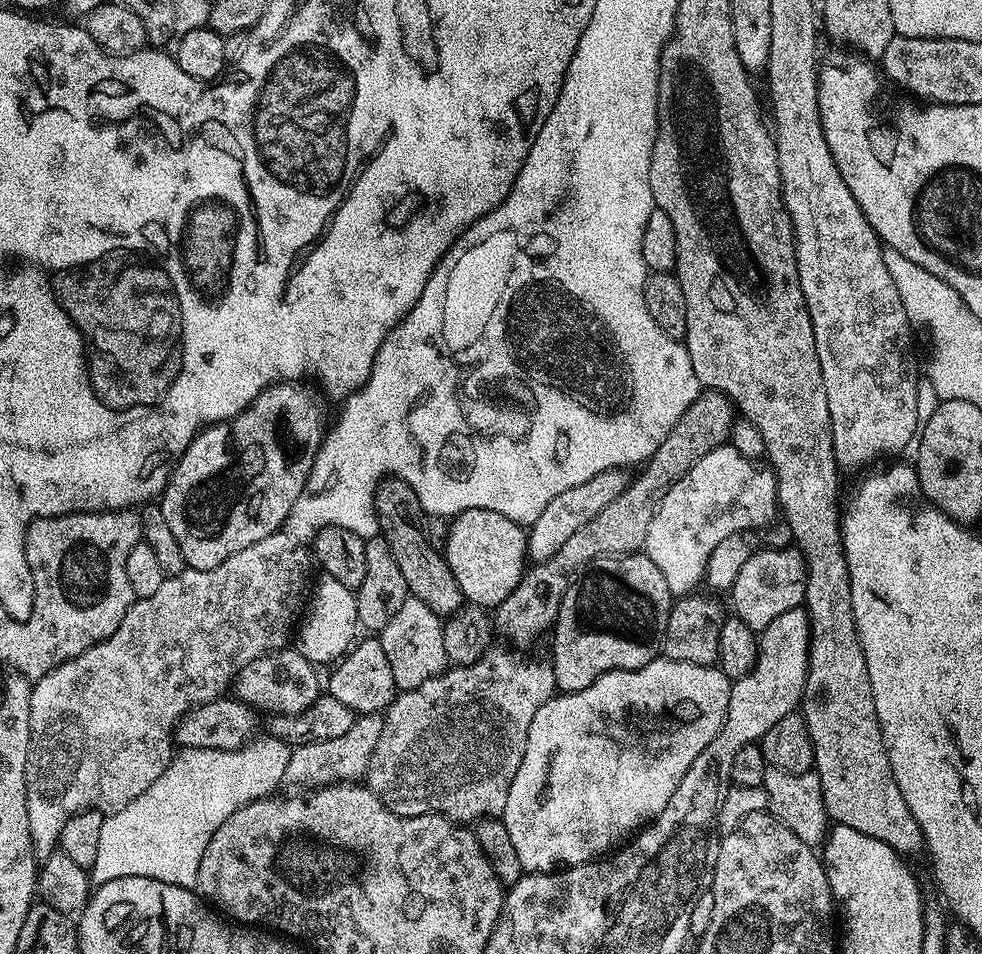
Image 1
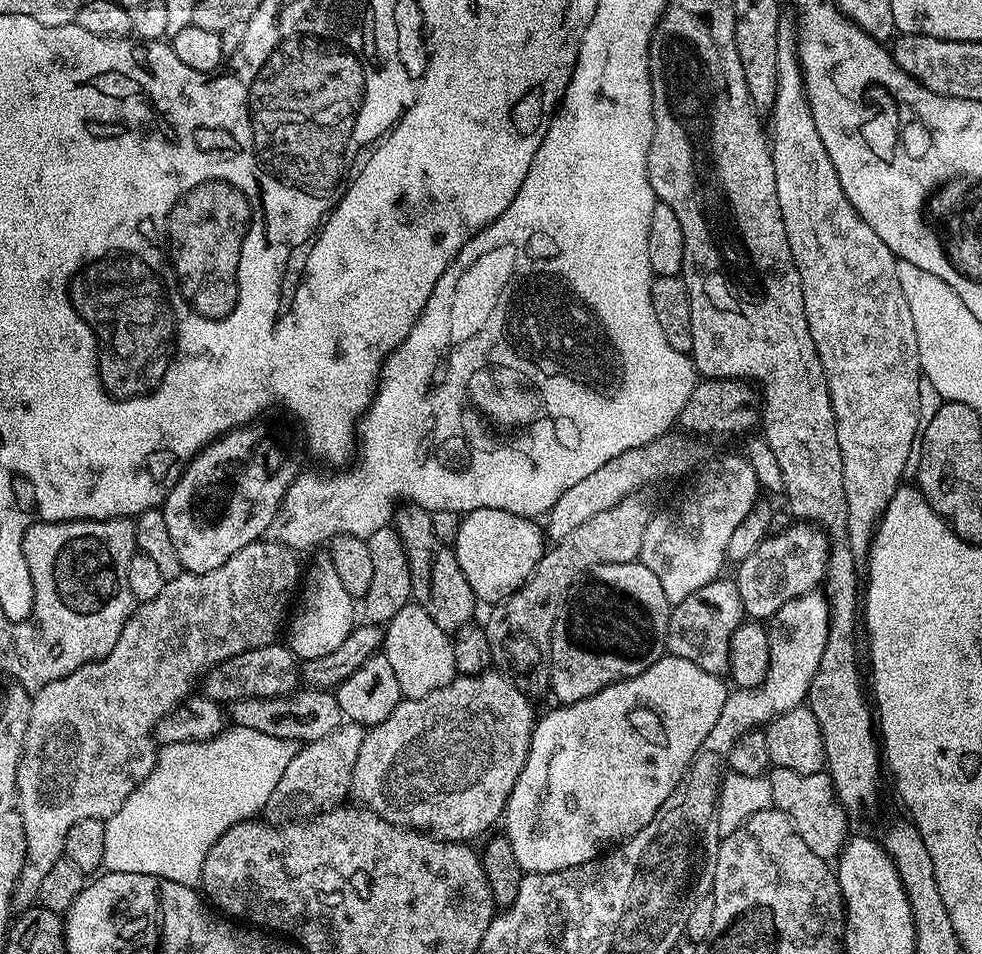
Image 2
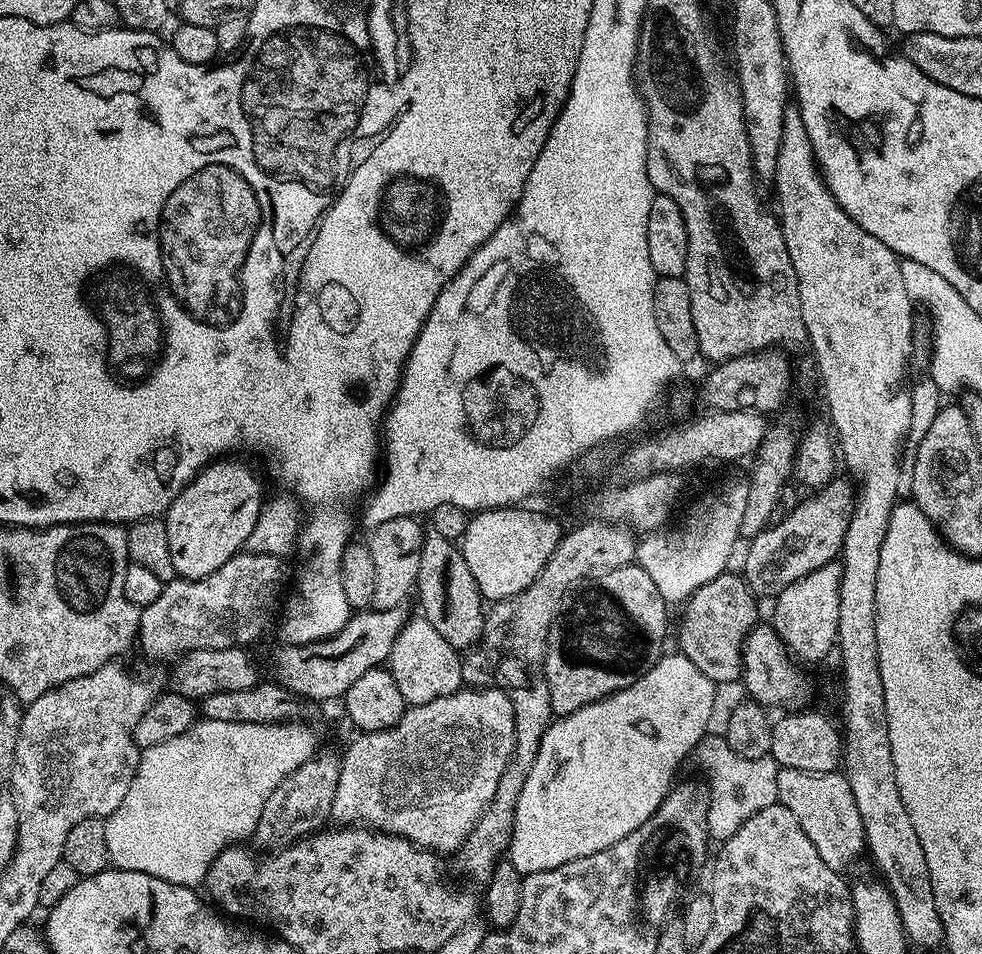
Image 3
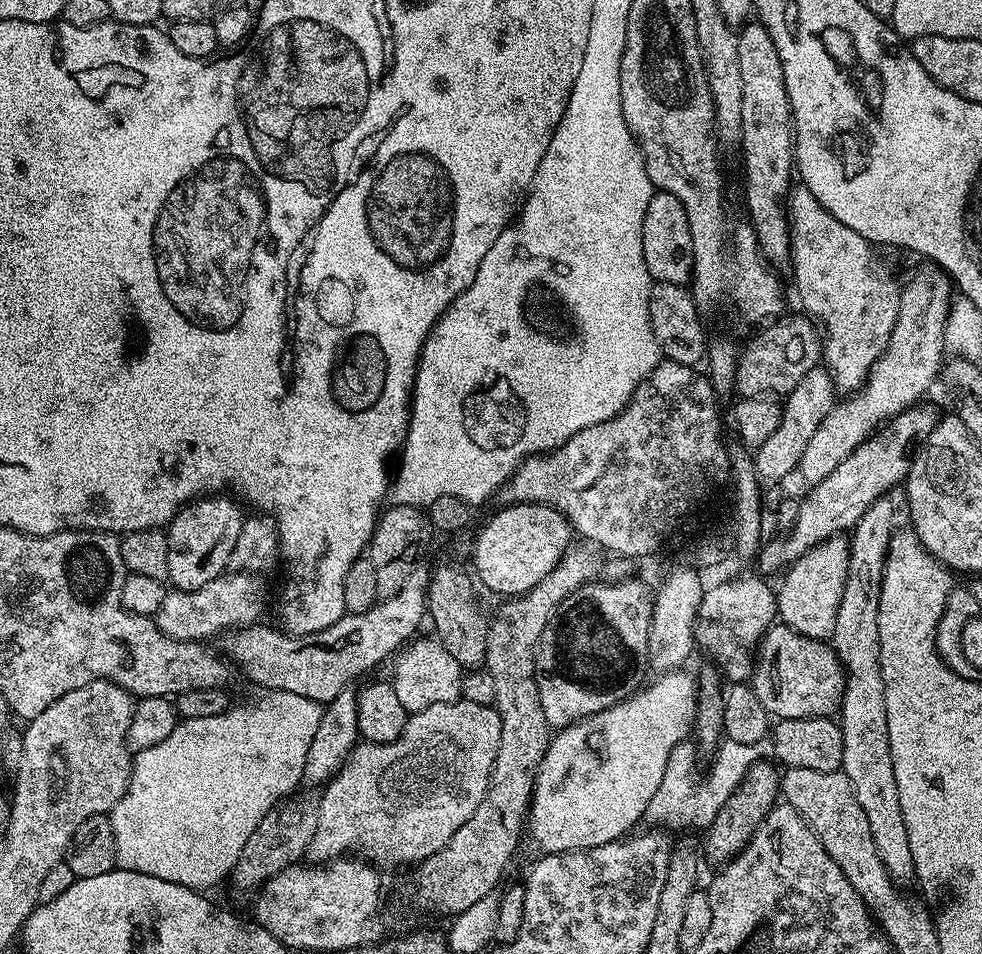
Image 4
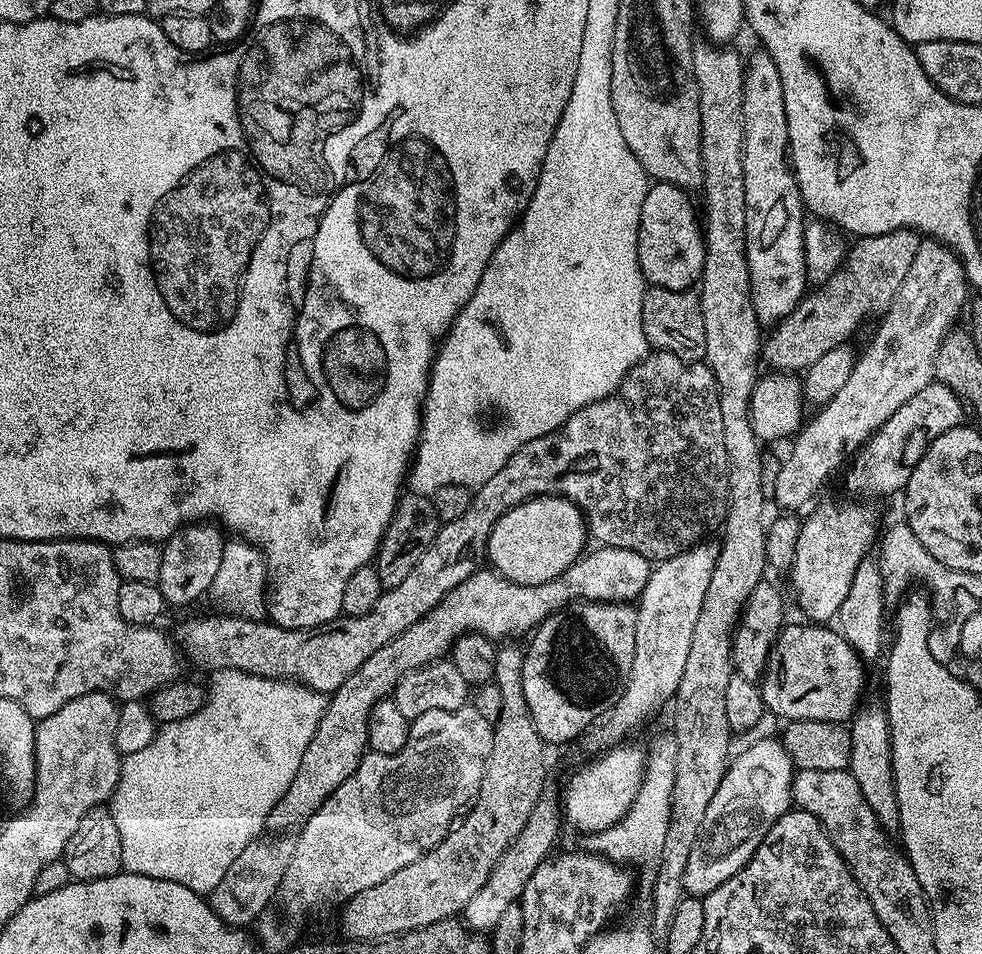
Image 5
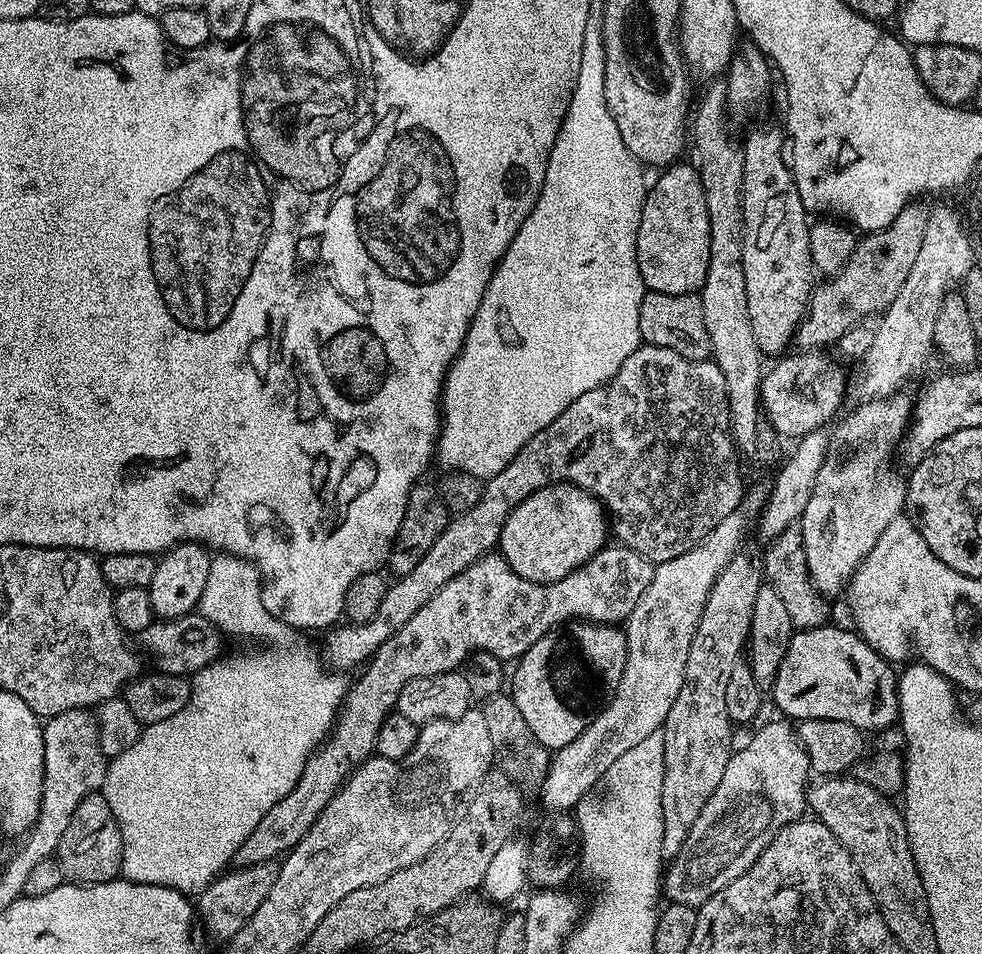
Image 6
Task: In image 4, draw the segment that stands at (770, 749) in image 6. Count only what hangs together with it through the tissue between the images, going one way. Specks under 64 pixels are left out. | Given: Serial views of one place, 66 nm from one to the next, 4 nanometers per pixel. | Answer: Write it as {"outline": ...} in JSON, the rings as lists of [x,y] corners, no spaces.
{"outline":[[[757,763],[749,771],[735,794],[713,815],[716,817],[708,828],[708,837],[705,838],[704,844],[702,840],[702,852],[705,857],[708,855],[709,862],[716,864],[715,866],[727,864],[733,856],[737,856],[748,845],[749,838],[756,833],[768,811],[777,803],[781,777],[778,772],[776,776],[775,770],[764,763]]]}

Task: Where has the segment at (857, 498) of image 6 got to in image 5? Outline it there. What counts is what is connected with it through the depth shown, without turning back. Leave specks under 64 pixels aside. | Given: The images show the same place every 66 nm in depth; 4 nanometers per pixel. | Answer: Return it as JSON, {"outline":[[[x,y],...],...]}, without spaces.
{"outline":[[[828,500],[803,517],[790,576],[796,591],[796,604],[804,611],[803,619],[827,625],[835,621],[842,602],[854,582],[854,570],[869,555],[868,547],[877,539],[876,516],[864,504],[835,504]]]}

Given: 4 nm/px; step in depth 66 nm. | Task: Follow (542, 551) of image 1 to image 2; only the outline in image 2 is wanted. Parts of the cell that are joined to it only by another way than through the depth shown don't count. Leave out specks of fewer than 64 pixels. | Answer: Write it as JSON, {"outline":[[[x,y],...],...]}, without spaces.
{"outline":[[[688,434],[676,435],[659,436],[646,446],[626,450],[610,458],[610,462],[602,462],[602,466],[598,466],[594,474],[582,478],[582,482],[574,482],[574,486],[570,486],[566,494],[562,494],[562,498],[558,498],[558,502],[554,502],[554,506],[546,514],[547,539],[555,542],[566,538],[566,534],[578,530],[578,526],[582,526],[582,522],[586,522],[589,518],[594,518],[594,514],[602,514],[602,510],[618,506],[622,498],[643,493],[644,487],[654,483],[655,480],[672,480],[675,476],[684,475],[687,477],[705,459],[704,448],[700,445],[703,443]]]}

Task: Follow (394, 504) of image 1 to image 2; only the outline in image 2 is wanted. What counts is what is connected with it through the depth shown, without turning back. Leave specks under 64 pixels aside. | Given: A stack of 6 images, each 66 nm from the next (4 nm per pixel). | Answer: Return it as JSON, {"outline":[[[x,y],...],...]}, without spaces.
{"outline":[[[411,502],[401,503],[394,512],[394,527],[406,550],[412,600],[421,604],[426,614],[449,634],[455,634],[463,624],[473,623],[472,615],[478,609],[476,595],[470,590],[470,582],[466,582],[466,574],[462,574],[462,566],[458,566],[455,551],[434,534],[432,513]]]}

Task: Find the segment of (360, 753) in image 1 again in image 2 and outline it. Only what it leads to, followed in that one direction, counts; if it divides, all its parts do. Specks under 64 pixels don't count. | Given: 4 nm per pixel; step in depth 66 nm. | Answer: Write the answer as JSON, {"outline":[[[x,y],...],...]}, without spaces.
{"outline":[[[344,722],[326,734],[326,738],[309,740],[297,747],[294,758],[290,758],[290,766],[286,766],[282,778],[278,778],[278,786],[274,786],[274,794],[270,794],[267,815],[272,815],[276,822],[291,822],[339,805],[343,801],[340,799],[349,795],[354,762],[358,762],[365,731],[363,724]]]}

